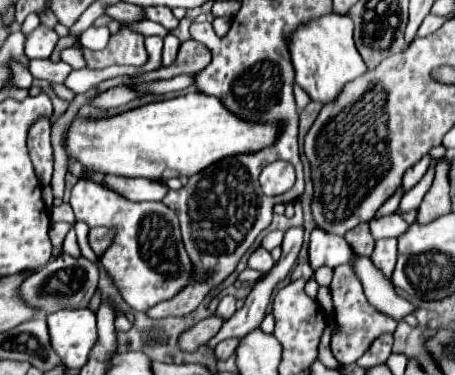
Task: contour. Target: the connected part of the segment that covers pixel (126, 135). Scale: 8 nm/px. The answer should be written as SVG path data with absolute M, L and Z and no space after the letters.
M197 92L151 102L113 118L77 118L69 128L65 150L67 156L79 160L89 170L161 182L193 176L229 156L259 152L271 146L277 140L277 134L277 122L243 120L229 112L219 98Z

